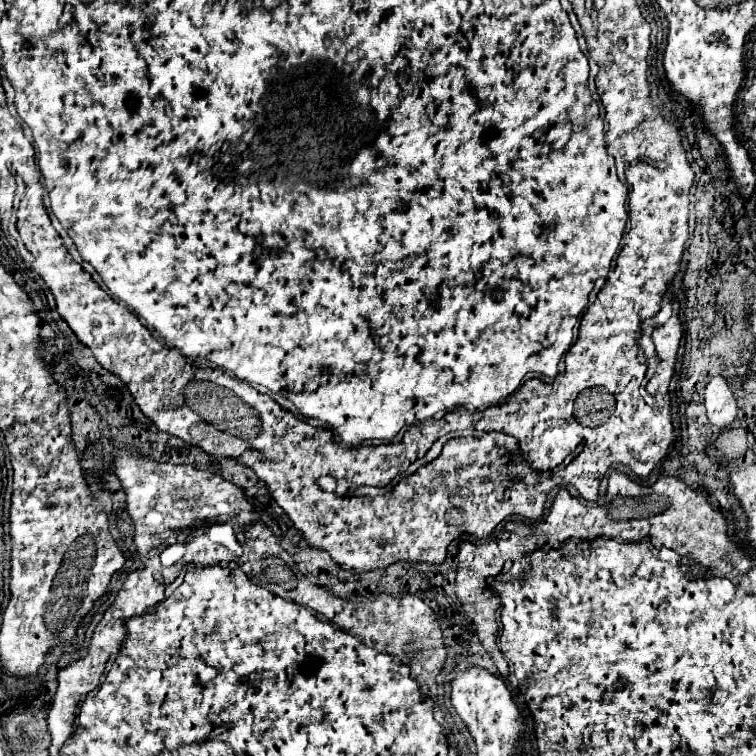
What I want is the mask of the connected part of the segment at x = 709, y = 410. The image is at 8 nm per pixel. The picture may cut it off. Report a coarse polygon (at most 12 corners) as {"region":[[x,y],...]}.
{"region":[[724,378],[706,386],[704,406],[712,426],[728,430],[736,398]]}

